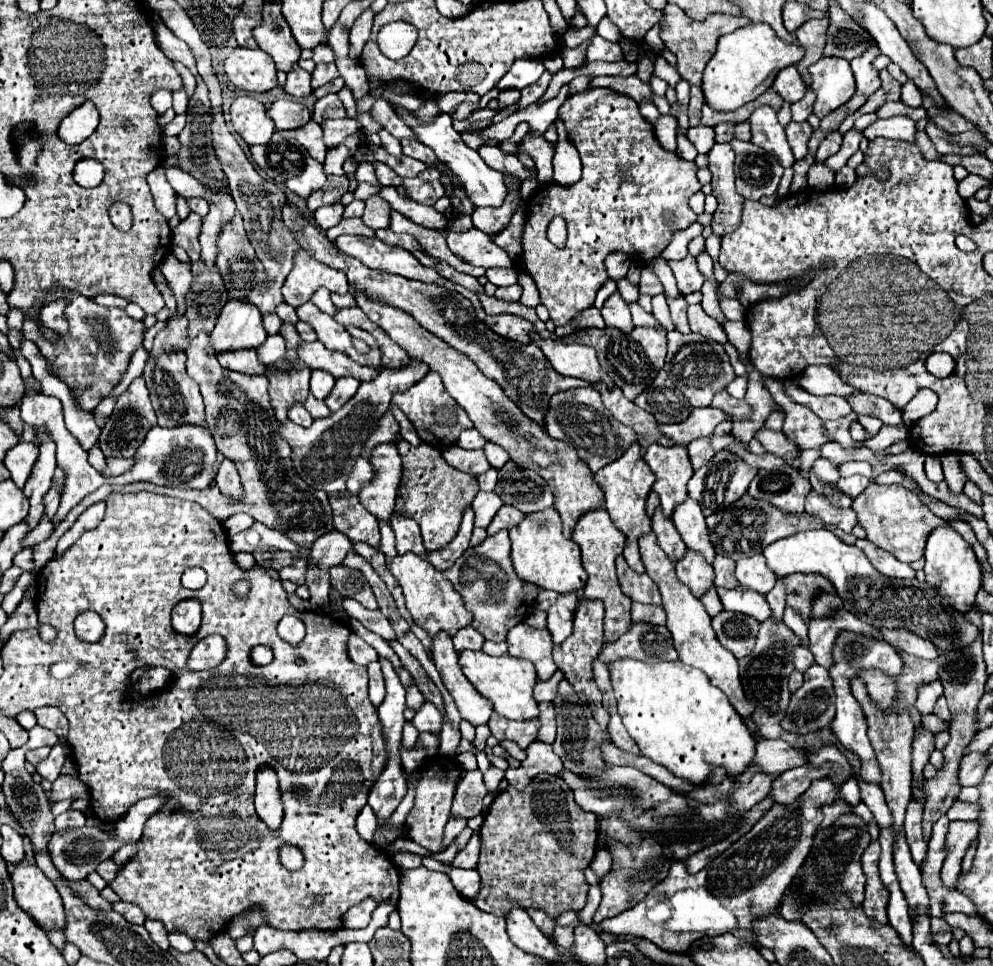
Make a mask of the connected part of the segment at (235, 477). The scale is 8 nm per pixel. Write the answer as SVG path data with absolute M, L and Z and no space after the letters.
M225 458L223 465L220 465L215 484L219 487L219 491L227 495L231 501L243 501L240 475L234 463L228 458Z

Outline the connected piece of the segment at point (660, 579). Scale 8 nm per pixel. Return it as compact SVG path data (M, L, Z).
M653 531L639 541L639 549L641 549L641 559L645 563L647 575L657 583L657 587L661 591L663 609L667 613L667 629L673 635L673 643L675 643L675 649L679 653L679 659L685 665L689 665L689 667L701 669L709 677L709 681L715 687L719 687L729 697L729 701L737 709L737 713L743 719L749 719L755 713L755 707L749 705L749 701L747 701L747 697L743 693L737 659L733 657L731 651L727 651L725 647L721 647L721 643L715 637L715 631L711 627L711 617L707 615L703 603L699 599L693 599L691 591L687 591L687 585L679 583L679 579L675 575L675 567L667 559L667 555L663 555L663 549L655 543L655 533Z

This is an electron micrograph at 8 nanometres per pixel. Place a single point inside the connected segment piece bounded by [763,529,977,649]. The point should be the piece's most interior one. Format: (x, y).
(881, 601)

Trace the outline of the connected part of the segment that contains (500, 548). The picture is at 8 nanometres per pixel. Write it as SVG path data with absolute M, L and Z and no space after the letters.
M501 529L493 537L487 537L481 545L467 549L451 569L443 571L443 577L451 581L453 589L463 597L465 609L473 615L473 627L489 641L501 643L511 627L525 621L529 607L535 603L539 589L517 577L511 563L509 531Z

